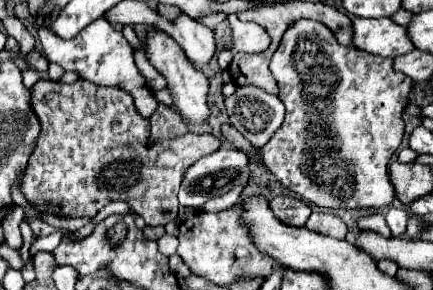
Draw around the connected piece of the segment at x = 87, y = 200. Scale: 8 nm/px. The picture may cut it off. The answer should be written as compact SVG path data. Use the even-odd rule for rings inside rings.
M43 79L43 81L37 81L33 87L31 87L31 107L41 123L41 133L37 137L37 145L31 153L31 159L29 159L29 165L25 169L25 179L23 179L23 193L25 197L29 197L29 201L39 207L43 213L51 213L51 215L61 215L61 217L95 217L97 211L101 207L105 207L107 203L111 201L125 201L129 207L133 207L133 211L137 215L141 215L145 219L147 225L155 227L155 225L167 225L169 221L173 221L177 217L177 207L179 207L179 201L177 201L177 191L179 191L179 183L185 175L185 171L189 169L189 165L193 161L197 161L201 155L209 155L213 153L215 149L219 149L219 139L213 137L213 135L197 135L197 133L187 133L185 137L173 137L173 139L159 139L155 143L149 141L150 136L150 121L149 119L141 119L141 115L137 115L137 111L133 111L133 101L131 101L131 95L127 91L121 91L119 87L103 87L103 85L95 85L95 83L89 83L89 81L75 81L73 85L63 85L63 83L55 83L55 81L49 81L49 79Z

